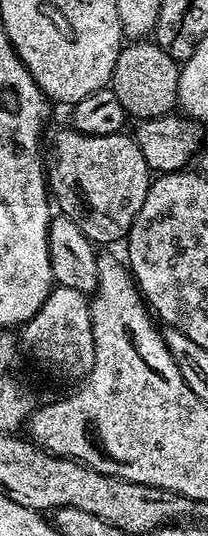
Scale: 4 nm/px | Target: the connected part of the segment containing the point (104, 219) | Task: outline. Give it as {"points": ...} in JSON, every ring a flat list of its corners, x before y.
{"points":[[78,128,63,130,55,138,55,151,49,154,49,190,58,213,64,218,72,218,87,239,96,244,122,243,126,239,133,228,133,220,137,220,137,212,141,212,141,204,145,204,152,181,153,172,147,166,138,141,132,135,130,138,127,132,82,134]]}

